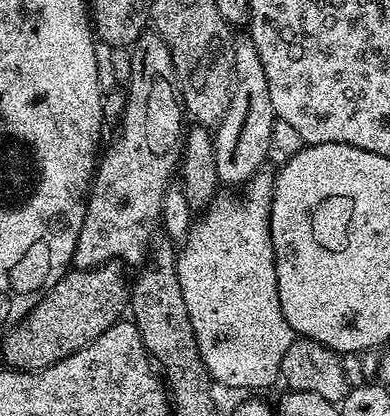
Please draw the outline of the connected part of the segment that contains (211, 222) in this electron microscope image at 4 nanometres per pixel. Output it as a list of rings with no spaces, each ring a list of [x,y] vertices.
[[[262,171],[255,174],[244,186],[242,197],[236,197],[236,192],[225,191],[213,198],[205,206],[203,212],[194,220],[189,227],[189,238],[180,246],[176,254],[177,275],[179,287],[182,288],[183,300],[187,305],[187,314],[191,319],[191,325],[194,327],[195,339],[198,341],[199,355],[206,365],[206,371],[210,377],[219,386],[226,385],[229,389],[249,389],[245,391],[261,391],[268,385],[278,384],[281,376],[281,364],[283,355],[287,355],[287,347],[295,339],[293,328],[287,323],[283,315],[283,307],[279,303],[279,287],[277,286],[277,276],[275,275],[275,259],[273,258],[273,244],[271,243],[271,231],[269,230],[269,212],[273,202],[273,179],[274,174],[268,171]]]

